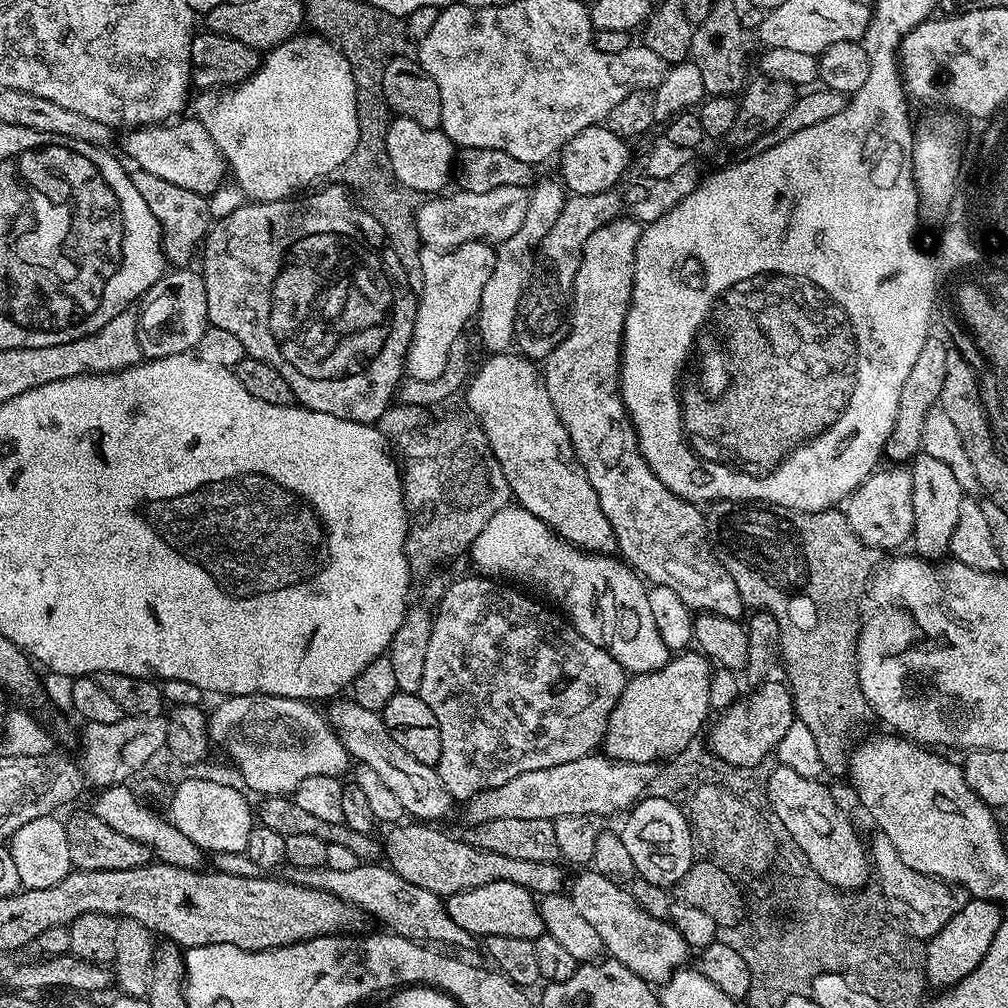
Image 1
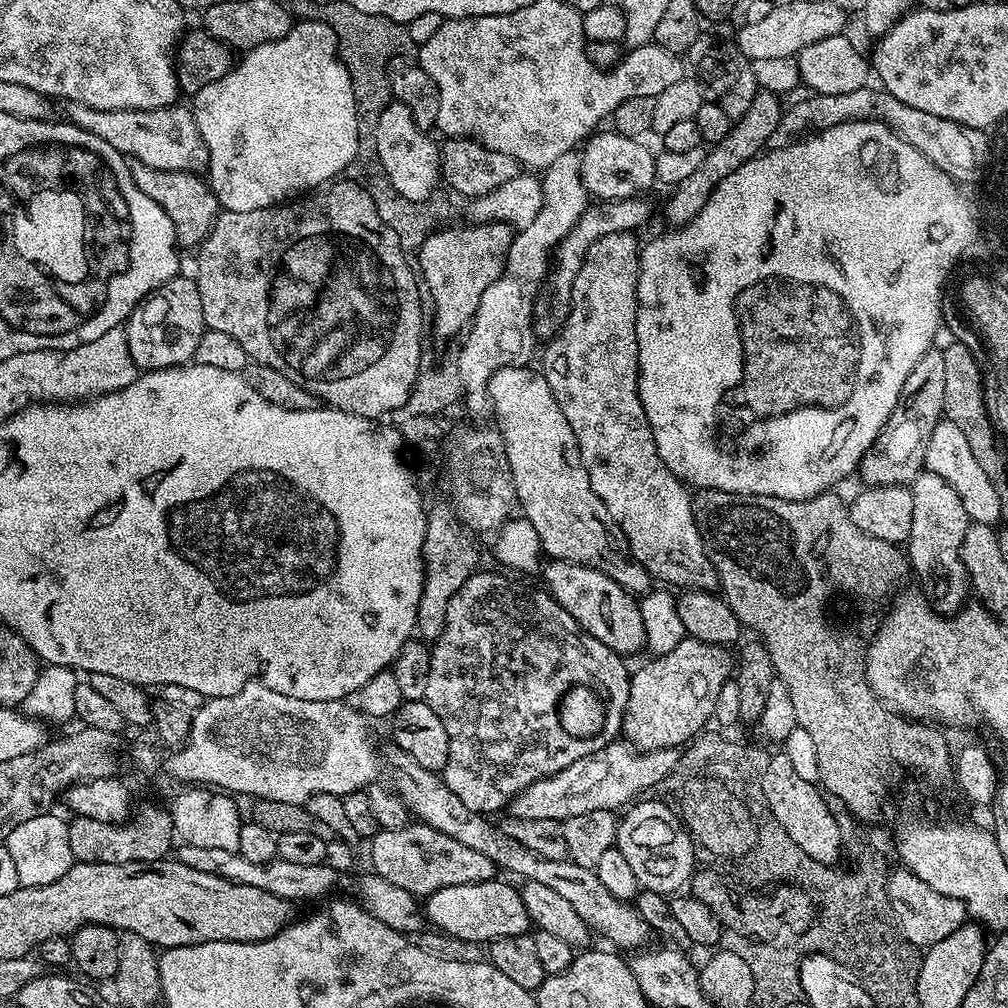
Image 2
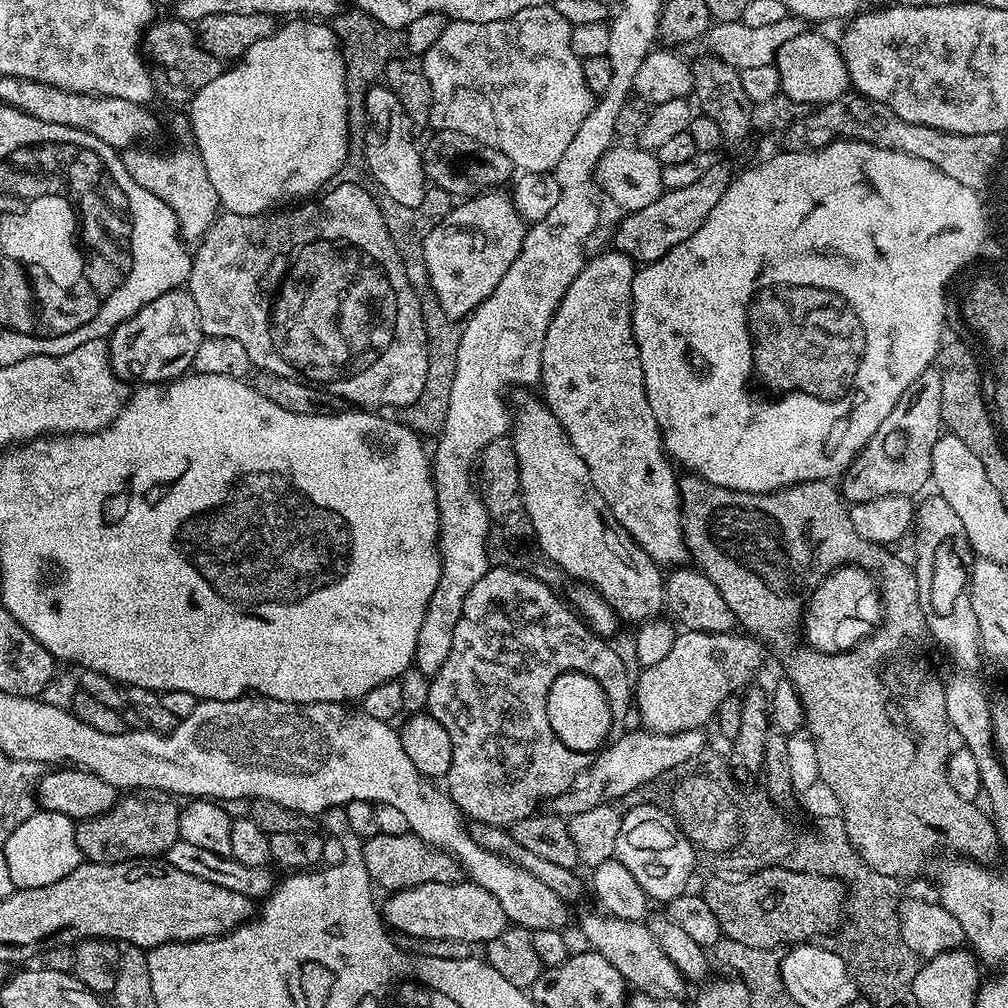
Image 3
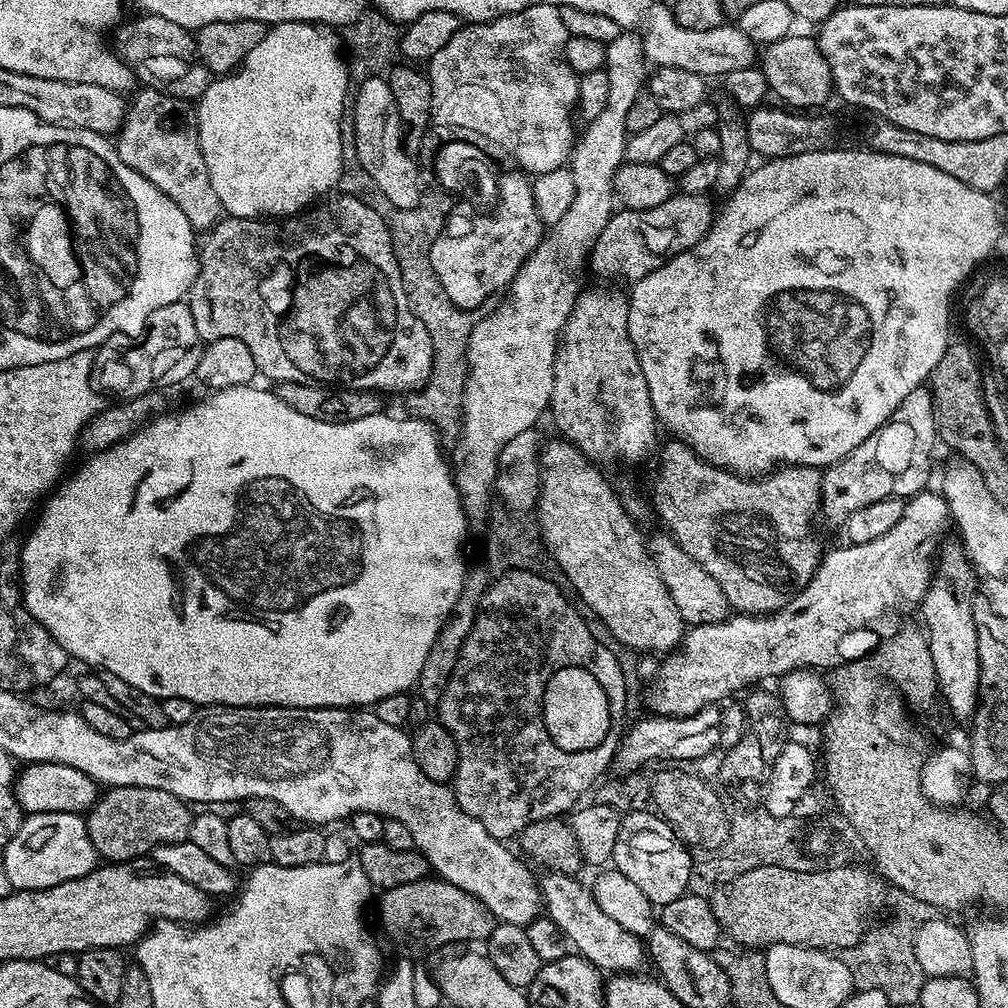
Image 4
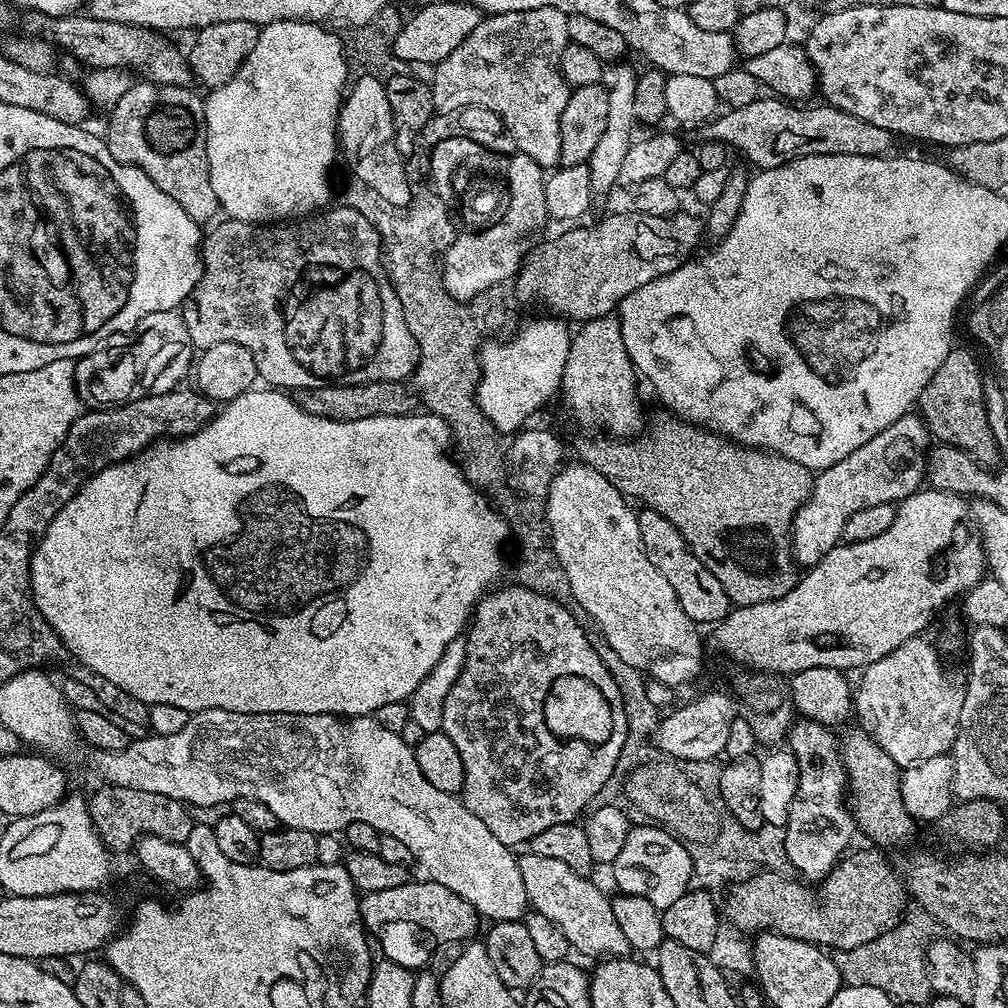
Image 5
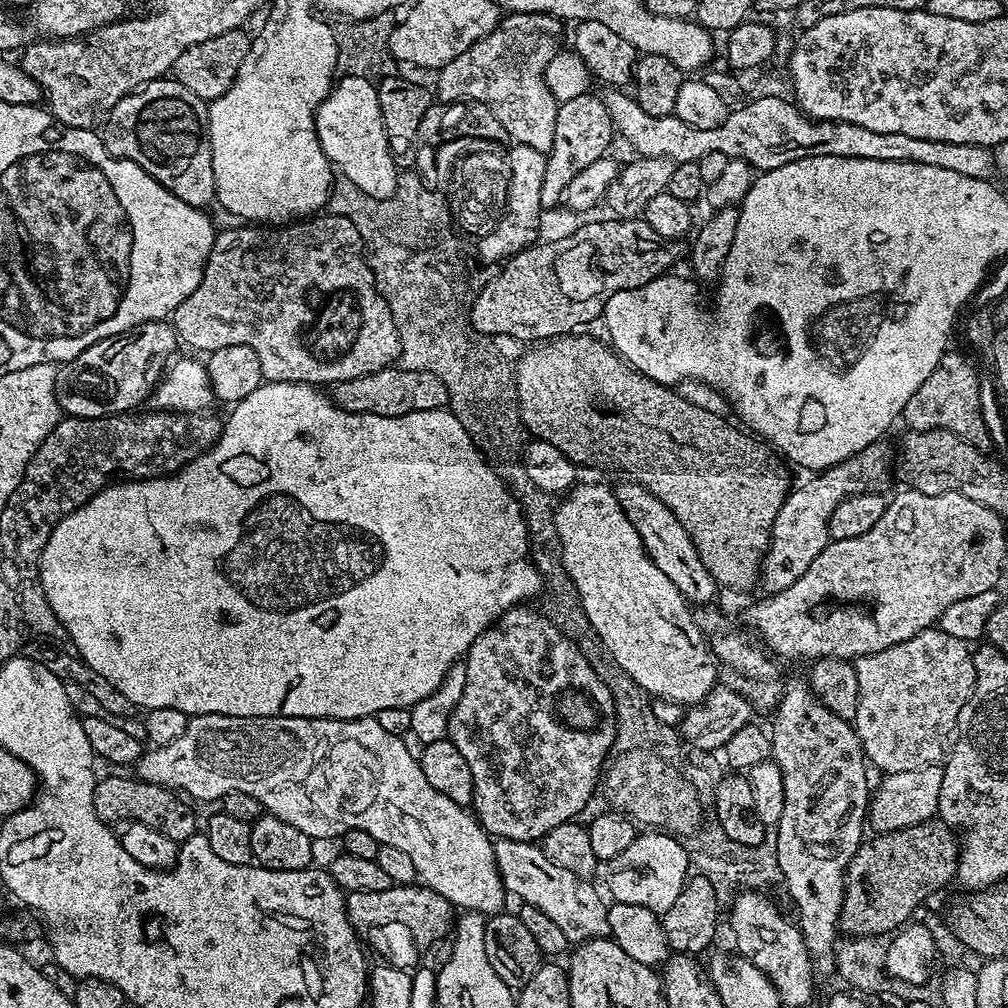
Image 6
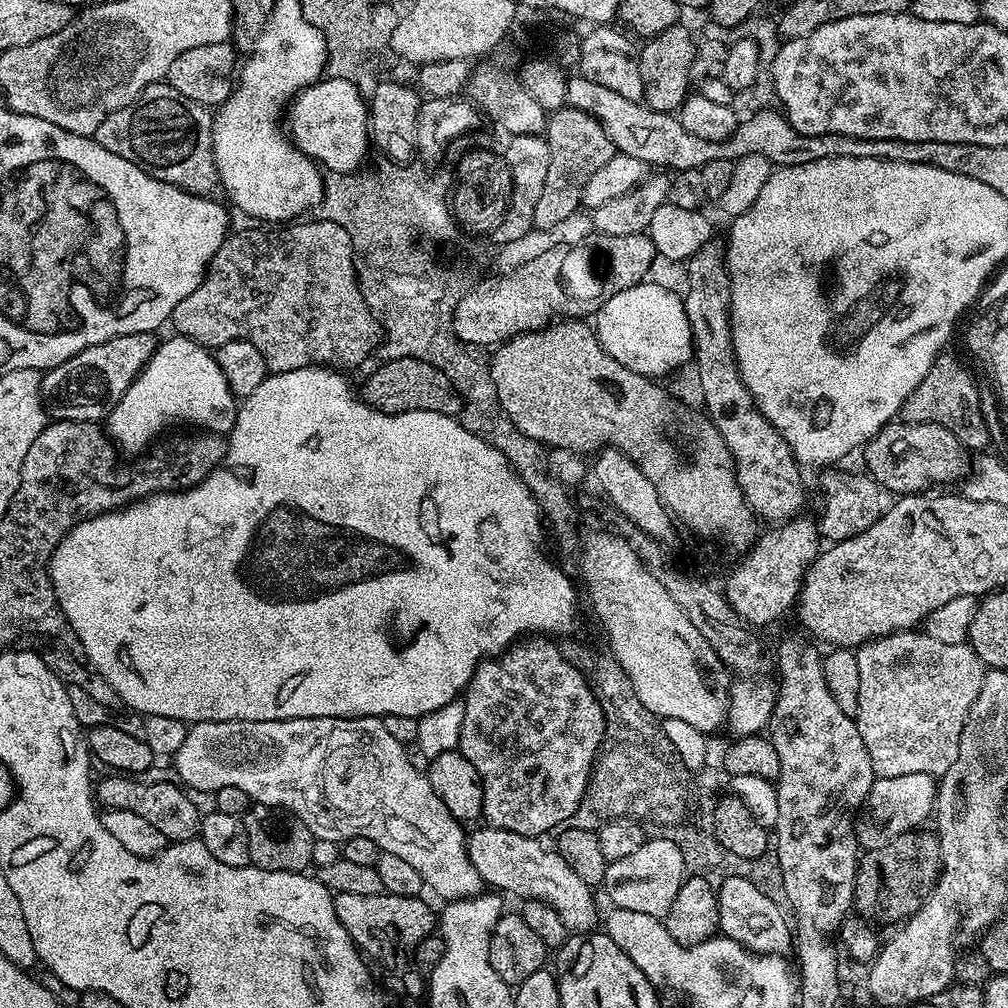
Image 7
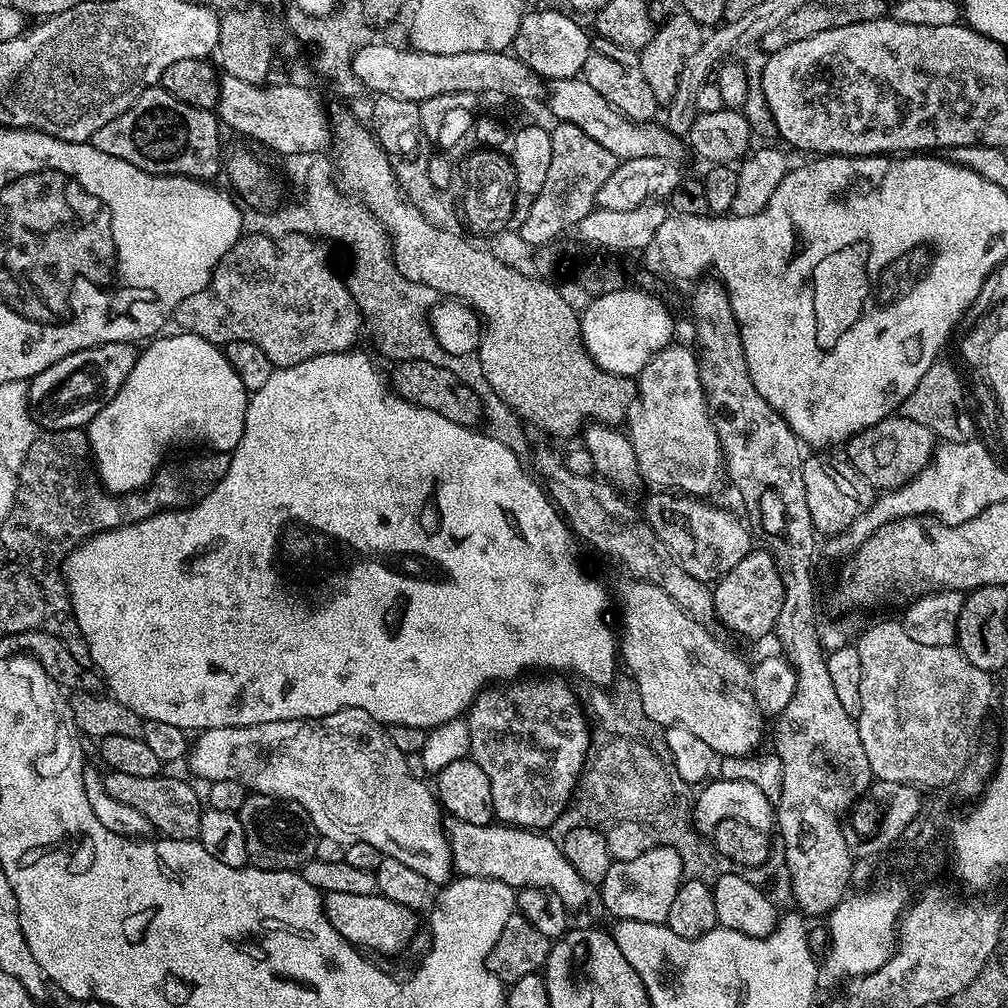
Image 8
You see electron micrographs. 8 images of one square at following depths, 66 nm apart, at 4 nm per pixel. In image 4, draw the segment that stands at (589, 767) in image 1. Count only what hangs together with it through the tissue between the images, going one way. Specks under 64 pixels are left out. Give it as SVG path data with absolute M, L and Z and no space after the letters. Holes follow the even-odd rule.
M713 706L702 710L698 714L689 716L658 716L655 714L645 715L645 720L640 720L636 725L629 727L620 739L620 749L616 752L615 767L624 772L636 772L655 760L678 760L677 762L696 762L703 756L712 755L714 746L720 744L720 715L721 709Z

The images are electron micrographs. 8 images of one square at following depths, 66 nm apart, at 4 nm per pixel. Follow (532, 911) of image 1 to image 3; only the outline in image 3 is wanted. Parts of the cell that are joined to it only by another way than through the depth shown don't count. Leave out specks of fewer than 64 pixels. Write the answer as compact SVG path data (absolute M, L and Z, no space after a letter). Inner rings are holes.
M426 882L422 886L413 888L401 888L399 892L393 892L387 897L389 900L382 904L382 915L384 923L393 933L405 932L408 936L413 936L417 942L426 939L457 939L468 942L473 946L487 945L489 940L498 938L502 930L509 927L510 922L498 906L498 898L490 894L490 890L482 890L482 886L471 882L457 882L447 884L446 882Z

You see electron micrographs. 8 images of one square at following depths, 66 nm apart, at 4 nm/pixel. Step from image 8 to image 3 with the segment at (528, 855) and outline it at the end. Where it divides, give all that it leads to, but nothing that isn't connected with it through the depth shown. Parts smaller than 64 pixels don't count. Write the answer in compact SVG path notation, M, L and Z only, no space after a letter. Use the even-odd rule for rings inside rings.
M603 911L588 912L580 920L580 932L588 939L587 947L602 954L610 966L622 974L625 985L636 987L637 993L646 996L683 997L686 979L676 968L674 962L663 952L662 947L654 940L644 922L639 920L619 920Z

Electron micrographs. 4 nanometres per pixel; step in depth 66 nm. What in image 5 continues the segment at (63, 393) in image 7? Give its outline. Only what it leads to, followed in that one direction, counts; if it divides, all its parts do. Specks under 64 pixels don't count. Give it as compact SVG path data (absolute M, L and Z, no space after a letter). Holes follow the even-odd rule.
M176 310L146 314L129 336L110 336L95 352L75 361L76 392L88 406L129 404L143 396L171 392L193 364L192 339L183 315Z

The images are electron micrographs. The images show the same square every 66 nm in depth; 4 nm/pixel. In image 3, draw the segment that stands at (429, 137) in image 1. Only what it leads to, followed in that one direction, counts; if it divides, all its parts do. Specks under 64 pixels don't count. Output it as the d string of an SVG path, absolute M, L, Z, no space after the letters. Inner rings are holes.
M374 86L364 99L368 129L364 131L364 164L371 172L373 181L382 189L383 195L394 198L402 206L414 206L426 195L426 177L421 149L412 141L414 125L402 110L402 102L386 86Z

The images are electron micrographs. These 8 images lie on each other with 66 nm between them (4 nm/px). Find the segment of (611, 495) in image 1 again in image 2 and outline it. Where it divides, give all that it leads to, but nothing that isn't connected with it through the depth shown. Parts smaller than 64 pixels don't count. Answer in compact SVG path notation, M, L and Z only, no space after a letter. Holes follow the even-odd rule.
M632 230L611 232L602 238L598 238L598 242L594 242L594 246L590 246L590 250L586 250L582 266L574 278L572 295L567 301L566 315L563 317L560 331L545 343L548 345L544 348L544 365L542 365L542 371L546 382L550 386L550 394L554 394L554 402L558 402L558 406L561 408L566 422L570 422L570 430L574 430L574 438L578 442L580 457L590 474L590 486L594 490L594 494L598 494L598 498L602 498L602 502L610 514L612 523L616 525L619 535L622 537L628 551L632 553L633 558L647 570L649 577L656 579L657 576L658 579L665 580L666 583L664 584L671 586L673 589L710 592L717 587L718 581L714 566L704 549L702 534L698 530L696 519L692 513L693 493L690 491L689 485L682 483L669 470L666 462L662 462L662 458L658 458L658 448L654 446L654 436L650 430L648 419L644 413L644 407L640 401L640 391L638 390L640 347L638 346L638 338L636 337L636 311L638 310L638 278L640 277L640 250L642 244L641 241L636 241L636 236L637 233Z

